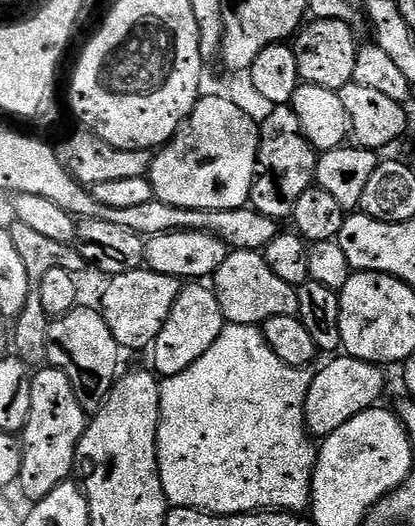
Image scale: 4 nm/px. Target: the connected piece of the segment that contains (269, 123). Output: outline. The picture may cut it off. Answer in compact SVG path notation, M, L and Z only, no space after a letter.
M277 105L259 126L260 149L256 153L256 180L252 182L251 208L277 219L291 218L298 199L313 188L317 150L304 137L298 115L288 105Z

